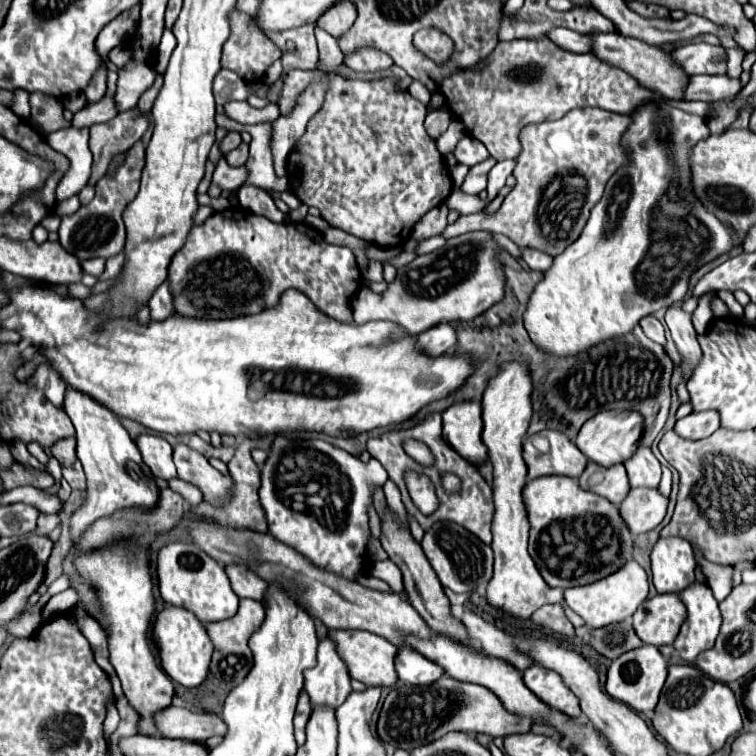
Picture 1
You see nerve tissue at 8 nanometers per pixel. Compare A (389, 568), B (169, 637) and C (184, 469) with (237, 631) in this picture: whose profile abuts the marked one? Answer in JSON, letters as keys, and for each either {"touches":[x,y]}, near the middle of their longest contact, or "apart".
{"A":"apart","B":{"touches":[211,644]},"C":"apart"}

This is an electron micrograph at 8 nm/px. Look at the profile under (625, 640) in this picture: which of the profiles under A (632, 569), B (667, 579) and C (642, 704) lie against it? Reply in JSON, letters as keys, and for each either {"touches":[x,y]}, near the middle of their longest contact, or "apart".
{"A":{"touches":[610,624]},"B":"apart","C":{"touches":[626,651]}}

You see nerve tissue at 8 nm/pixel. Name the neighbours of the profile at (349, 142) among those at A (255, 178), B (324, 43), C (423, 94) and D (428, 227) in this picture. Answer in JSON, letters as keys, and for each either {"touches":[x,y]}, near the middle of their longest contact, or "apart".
{"A":{"touches":[289,181]},"B":{"touches":[325,72]},"C":{"touches":[417,99]},"D":{"touches":[422,216]}}

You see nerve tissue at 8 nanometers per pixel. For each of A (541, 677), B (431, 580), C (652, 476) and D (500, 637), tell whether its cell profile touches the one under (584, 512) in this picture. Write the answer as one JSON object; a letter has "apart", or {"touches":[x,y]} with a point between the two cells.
{"A":"apart","B":"apart","C":"apart","D":"apart"}

